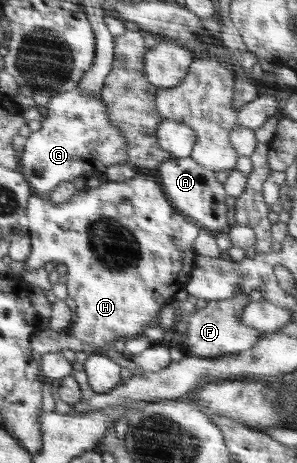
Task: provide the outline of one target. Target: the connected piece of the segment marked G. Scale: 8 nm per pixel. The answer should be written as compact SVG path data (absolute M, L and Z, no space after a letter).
M73 90L51 96L45 105L48 109L39 131L27 138L25 149L19 153L16 170L24 174L32 191L47 196L62 182L72 182L75 177L103 177L106 167L128 161L125 140L110 123L106 105L99 95L90 91Z

